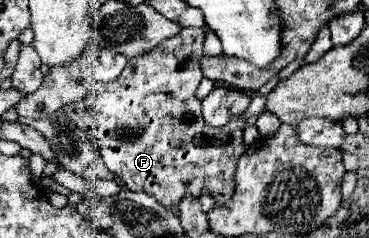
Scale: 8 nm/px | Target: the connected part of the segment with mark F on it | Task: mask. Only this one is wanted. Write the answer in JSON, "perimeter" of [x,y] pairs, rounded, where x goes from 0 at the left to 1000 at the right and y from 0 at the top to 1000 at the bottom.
{"perimeter":[[[504,118],[482,151],[472,151],[472,168],[439,176],[428,202],[417,202],[417,218],[347,252],[336,303],[309,345],[271,345],[255,324],[255,361],[238,378],[233,412],[163,454],[173,487],[184,487],[190,513],[222,538],[266,613],[282,689],[304,731],[309,723],[309,748],[325,739],[352,798],[412,807],[423,840],[455,882],[482,874],[504,815],[542,832],[553,798],[580,832],[585,857],[612,857],[634,824],[634,731],[645,664],[672,622],[656,571],[667,538],[661,487],[634,487],[612,529],[591,538],[553,513],[547,445],[531,412],[553,168],[553,118]]]}

